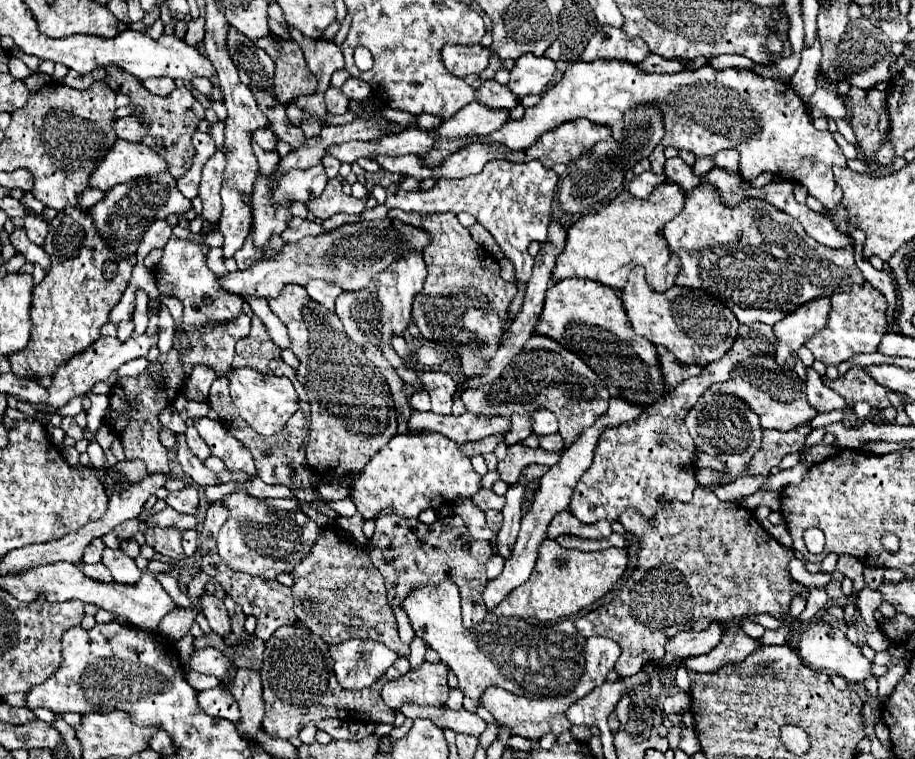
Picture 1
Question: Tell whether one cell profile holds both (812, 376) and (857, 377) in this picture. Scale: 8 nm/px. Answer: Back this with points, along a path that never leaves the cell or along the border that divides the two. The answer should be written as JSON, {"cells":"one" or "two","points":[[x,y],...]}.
{"cells":"two","points":[[825,380],[826,385],[829,388],[835,390],[837,394],[840,394],[844,398],[844,401],[846,401],[846,403],[850,405]]}

